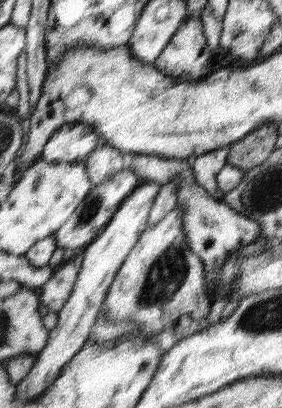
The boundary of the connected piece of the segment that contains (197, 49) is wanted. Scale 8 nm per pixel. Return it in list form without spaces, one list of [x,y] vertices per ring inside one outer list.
[[[199,17],[186,19],[154,64],[162,73],[182,81],[203,77],[208,61],[198,59],[206,57],[207,39]]]

